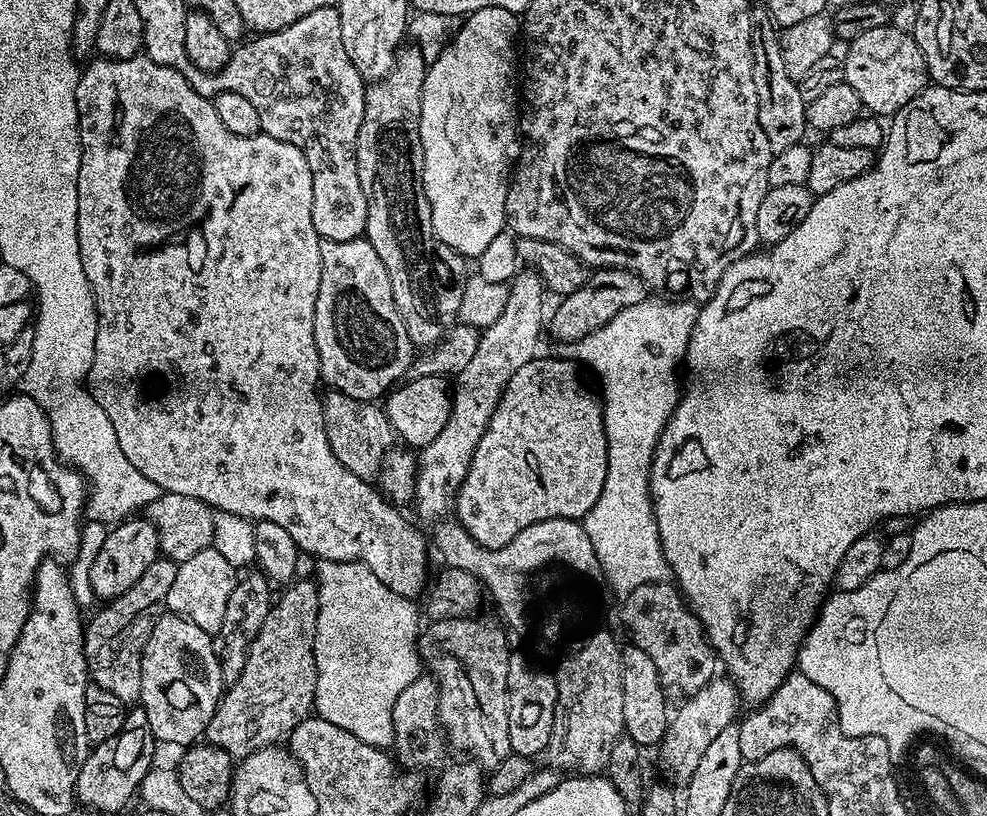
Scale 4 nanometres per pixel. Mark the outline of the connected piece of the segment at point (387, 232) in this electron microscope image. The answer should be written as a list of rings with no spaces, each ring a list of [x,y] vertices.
[[[416,46],[401,47],[396,53],[396,60],[392,64],[390,71],[380,80],[369,83],[364,94],[364,113],[362,114],[362,126],[358,130],[356,139],[356,165],[358,166],[358,182],[362,186],[362,194],[366,198],[368,213],[366,214],[366,226],[364,227],[366,238],[370,246],[374,246],[374,251],[378,253],[378,258],[382,258],[382,266],[386,266],[386,274],[390,274],[390,290],[394,294],[394,302],[404,319],[404,325],[408,331],[408,336],[412,339],[413,345],[431,346],[439,344],[448,333],[449,328],[457,323],[460,307],[462,306],[462,290],[466,286],[470,275],[470,268],[466,265],[465,257],[457,254],[453,248],[446,246],[438,234],[434,234],[434,222],[430,218],[430,202],[426,202],[426,194],[422,186],[422,138],[420,137],[420,119],[422,118],[422,90],[424,89],[424,79],[428,73],[428,65],[424,63],[424,58],[420,49]]]

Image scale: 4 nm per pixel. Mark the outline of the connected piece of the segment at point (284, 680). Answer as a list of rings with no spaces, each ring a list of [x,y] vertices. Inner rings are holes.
[[[296,578],[291,581],[283,590],[284,593],[275,597],[272,609],[266,614],[266,622],[262,622],[262,626],[258,630],[258,634],[254,638],[254,642],[250,646],[250,650],[246,654],[246,666],[242,666],[242,674],[238,674],[238,678],[231,681],[227,685],[226,691],[220,698],[220,705],[214,710],[214,718],[210,718],[210,726],[206,733],[207,743],[218,746],[222,750],[226,750],[237,761],[246,759],[250,754],[254,754],[263,748],[273,747],[277,742],[283,741],[301,722],[308,719],[313,711],[316,703],[316,659],[314,658],[314,638],[316,637],[316,627],[318,626],[318,590],[316,589],[315,579],[301,580]]]

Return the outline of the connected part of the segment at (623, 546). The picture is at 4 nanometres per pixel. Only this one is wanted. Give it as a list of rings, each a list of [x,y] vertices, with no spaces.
[[[646,298],[636,306],[626,306],[603,326],[579,337],[571,345],[571,348],[573,347],[571,355],[581,365],[584,363],[586,367],[593,368],[601,386],[604,387],[602,407],[608,447],[606,482],[602,486],[602,494],[598,494],[598,502],[590,506],[582,523],[591,545],[594,546],[607,587],[620,592],[619,594],[638,590],[638,586],[665,583],[672,576],[670,566],[662,554],[662,542],[658,538],[656,511],[652,509],[652,494],[648,491],[648,479],[654,450],[680,398],[682,388],[678,380],[676,384],[676,367],[679,364],[681,367],[685,363],[698,308],[687,298],[668,299],[672,300]]]

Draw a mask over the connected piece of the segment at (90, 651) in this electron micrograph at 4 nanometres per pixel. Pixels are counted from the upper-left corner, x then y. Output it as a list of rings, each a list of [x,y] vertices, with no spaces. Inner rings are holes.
[[[157,558],[150,562],[150,567],[142,574],[142,578],[138,578],[138,582],[134,582],[134,586],[126,590],[126,594],[107,601],[103,605],[104,609],[93,620],[89,619],[84,629],[84,657],[88,663],[91,683],[102,686],[102,690],[114,694],[114,698],[118,698],[118,702],[126,706],[139,705],[142,694],[142,654],[150,638],[150,630],[154,630],[156,619],[165,611],[166,594],[170,594],[177,567],[173,560],[167,558]]]

